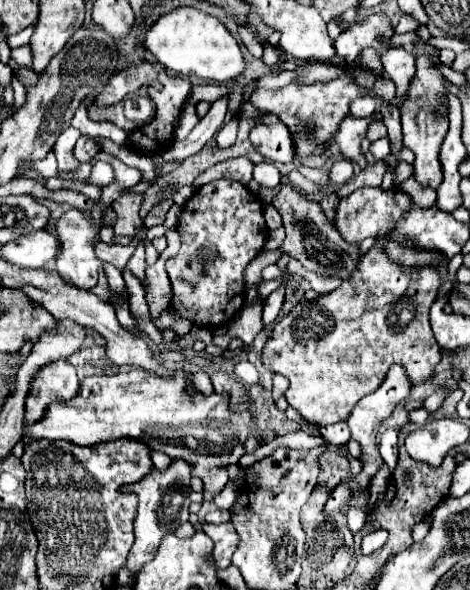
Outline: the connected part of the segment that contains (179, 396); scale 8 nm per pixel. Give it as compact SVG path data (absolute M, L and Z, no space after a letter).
M132 369L130 373L116 373L116 375L102 375L102 377L86 377L80 385L80 391L74 399L62 401L62 403L50 403L42 421L26 427L22 435L24 447L28 447L34 441L48 439L48 441L68 441L74 445L98 445L106 441L116 441L122 437L132 437L140 439L150 445L150 449L162 451L168 457L180 457L186 459L194 465L196 477L204 481L206 493L204 499L212 499L216 493L222 491L222 487L228 483L228 471L222 467L228 467L232 463L238 463L240 457L244 455L244 441L250 431L258 435L258 439L264 439L264 433L256 429L252 417L248 413L232 413L230 411L230 397L226 393L212 393L212 395L202 395L194 393L190 395L186 391L186 373L176 371L174 379L162 379L152 373L146 373L142 369Z

